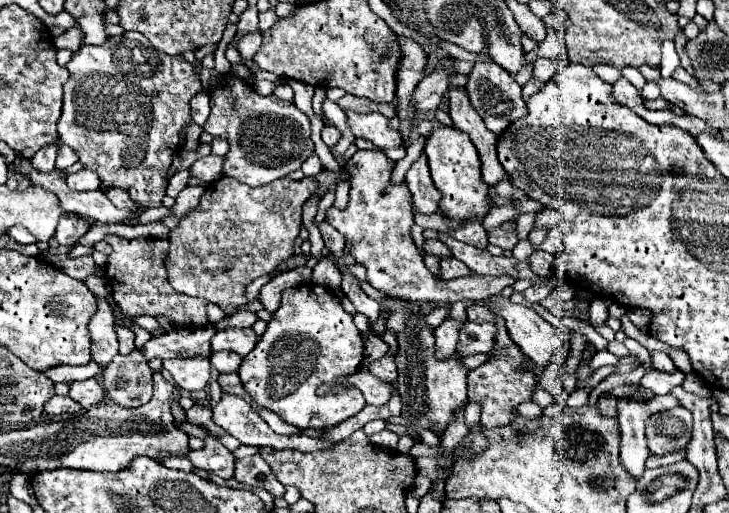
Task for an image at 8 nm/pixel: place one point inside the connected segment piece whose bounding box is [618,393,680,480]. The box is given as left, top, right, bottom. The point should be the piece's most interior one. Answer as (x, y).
(633, 449)

